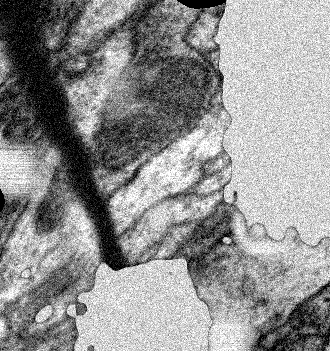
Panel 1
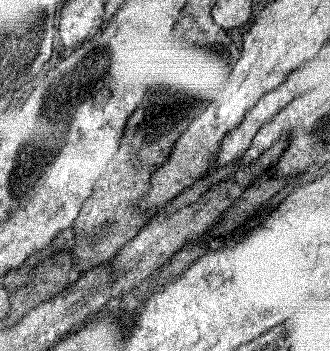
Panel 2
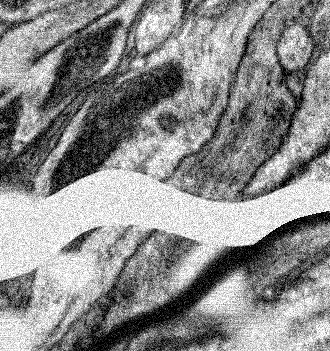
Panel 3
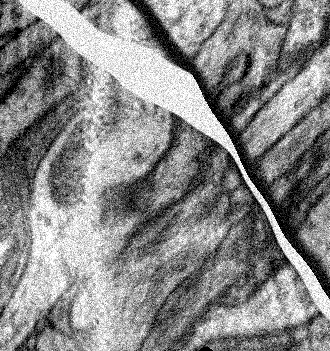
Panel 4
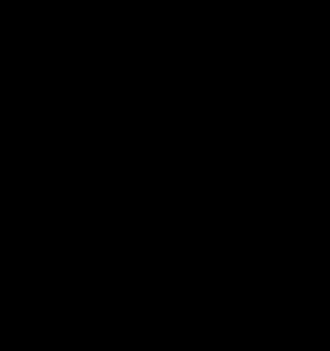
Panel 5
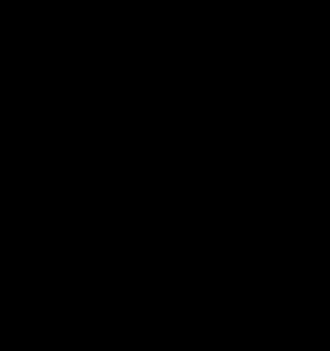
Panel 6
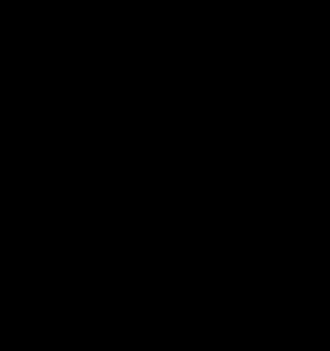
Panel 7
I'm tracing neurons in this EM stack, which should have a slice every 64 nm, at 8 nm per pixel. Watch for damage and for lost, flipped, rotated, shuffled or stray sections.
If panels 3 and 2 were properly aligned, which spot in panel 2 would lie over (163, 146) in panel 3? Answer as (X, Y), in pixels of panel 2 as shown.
(104, 122)

